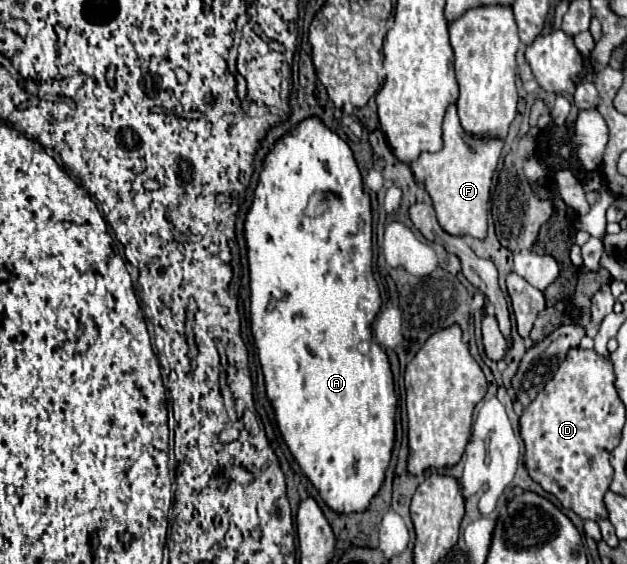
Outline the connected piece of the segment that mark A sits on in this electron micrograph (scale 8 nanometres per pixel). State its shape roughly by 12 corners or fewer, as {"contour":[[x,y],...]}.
{"contour":[[318,117],[264,161],[250,327],[334,513],[396,437],[372,211]]}

